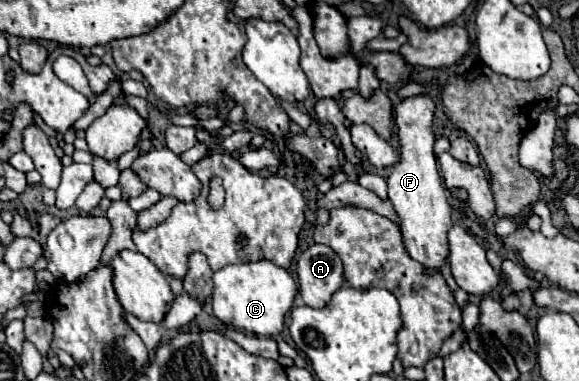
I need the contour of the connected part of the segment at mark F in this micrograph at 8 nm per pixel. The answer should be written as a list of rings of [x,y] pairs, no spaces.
[[[409,96],[395,106],[395,124],[399,136],[399,160],[393,164],[387,176],[389,200],[393,202],[397,214],[401,216],[401,234],[409,254],[419,260],[427,272],[439,268],[447,254],[447,230],[453,226],[451,206],[447,204],[445,188],[437,172],[435,160],[435,132],[433,132],[433,112],[435,102],[429,96]]]

